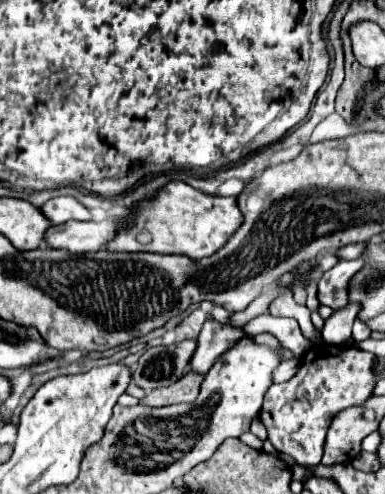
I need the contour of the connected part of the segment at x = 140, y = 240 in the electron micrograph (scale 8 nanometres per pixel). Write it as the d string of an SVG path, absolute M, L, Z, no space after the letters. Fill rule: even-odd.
M170 182L158 192L158 196L144 200L138 210L128 216L128 222L128 228L108 244L108 250L182 254L190 260L202 260L222 248L226 240L242 226L242 212L236 198L212 196L194 190L184 182Z

